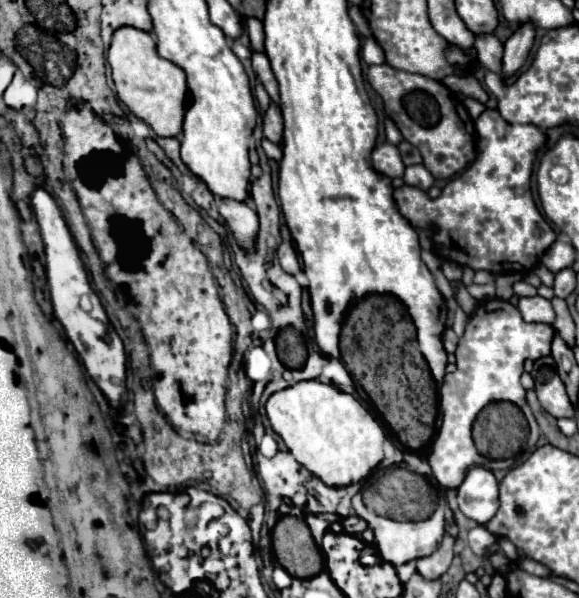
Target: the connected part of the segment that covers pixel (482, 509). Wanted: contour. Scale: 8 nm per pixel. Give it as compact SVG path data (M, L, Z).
M470 469L458 487L460 511L476 523L488 523L498 509L498 481L488 469Z

